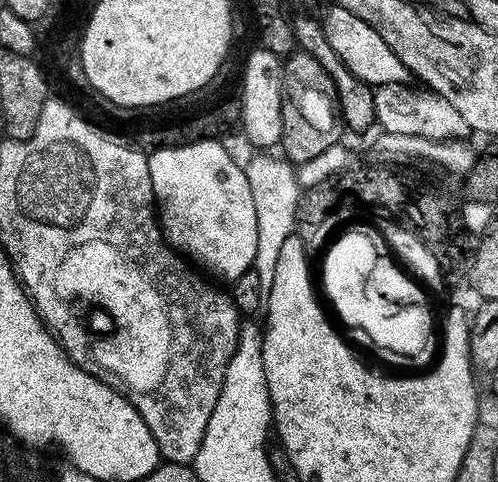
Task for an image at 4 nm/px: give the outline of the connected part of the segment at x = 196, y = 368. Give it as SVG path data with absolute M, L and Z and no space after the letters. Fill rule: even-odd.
M168 242L163 244L163 251L163 271L157 291L167 308L177 307L177 319L172 323L169 368L165 379L154 391L134 391L131 402L143 421L147 421L147 429L151 429L155 445L159 445L162 460L189 465L196 460L207 433L207 421L211 421L211 413L215 413L215 401L219 401L227 365L243 330L243 316L233 304L228 290L212 287L199 272L188 267L190 264ZM174 351L181 351L181 355Z

